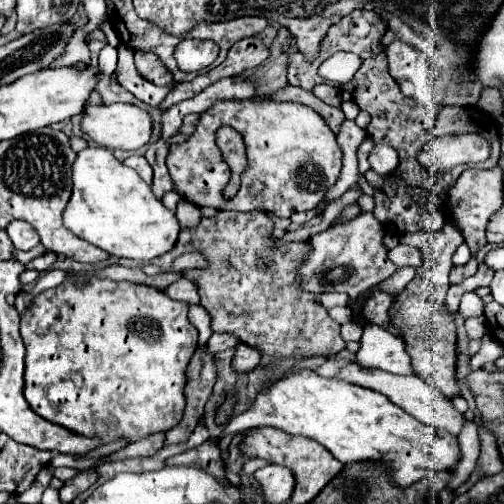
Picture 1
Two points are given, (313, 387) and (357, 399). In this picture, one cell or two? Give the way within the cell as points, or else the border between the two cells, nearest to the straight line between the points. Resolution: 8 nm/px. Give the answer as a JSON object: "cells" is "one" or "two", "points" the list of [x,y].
{"cells":"one","points":[[334,395]]}

